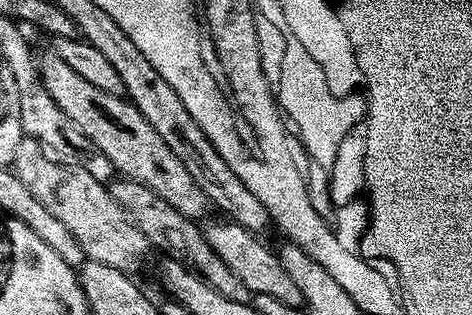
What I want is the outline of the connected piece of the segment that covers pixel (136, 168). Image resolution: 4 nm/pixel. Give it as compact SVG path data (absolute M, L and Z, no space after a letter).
M50 53L44 55L43 60L38 60L37 66L39 78L43 80L49 97L57 101L61 113L65 113L65 117L69 117L69 121L73 121L73 125L77 125L77 129L89 137L91 144L109 157L112 168L120 176L153 189L161 201L169 201L169 205L173 205L173 209L187 219L202 220L202 215L209 211L205 193L201 193L197 181L189 177L189 169L185 169L181 157L177 157L177 153L165 145L157 129L153 129L153 125L141 117L138 109L126 98L104 93L97 89L97 85L89 85L89 81L77 77L77 73L73 73L73 69L69 69L61 57Z

